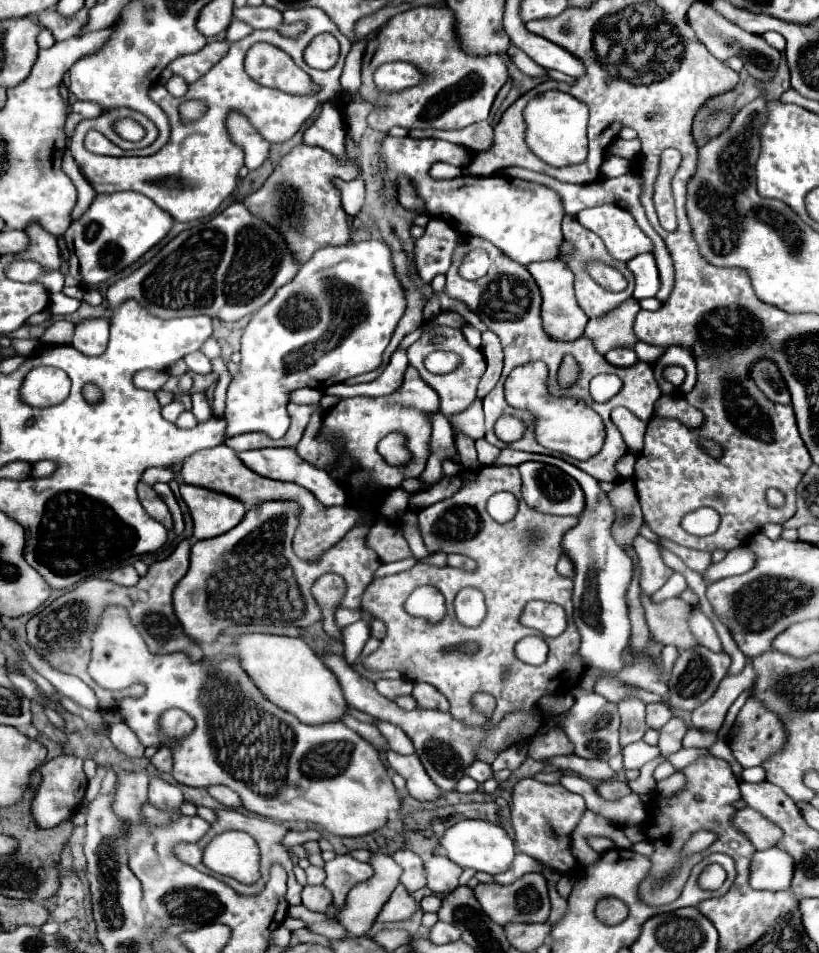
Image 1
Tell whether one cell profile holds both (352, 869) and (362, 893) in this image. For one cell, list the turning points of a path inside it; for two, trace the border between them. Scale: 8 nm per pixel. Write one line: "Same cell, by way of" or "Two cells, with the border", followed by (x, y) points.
Two cells, with the border (333, 907), (341, 907), (353, 886), (373, 876), (374, 870), (370, 863)

